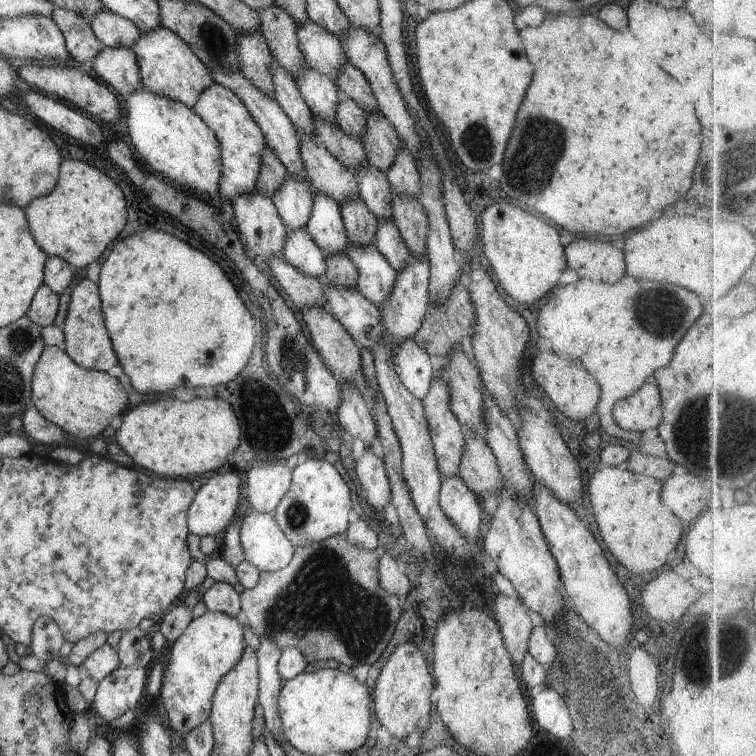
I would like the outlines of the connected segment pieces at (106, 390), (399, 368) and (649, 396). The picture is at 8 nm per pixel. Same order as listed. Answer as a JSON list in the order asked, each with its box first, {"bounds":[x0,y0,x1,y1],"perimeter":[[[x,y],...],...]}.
[{"bounds":[31,346,128,438],"perimeter":[[[45,346],[36,363],[31,382],[31,401],[48,422],[76,438],[100,438],[107,426],[116,425],[128,406],[124,386],[104,371],[78,366],[61,346]]]},{"bounds":[392,338,435,401],"perimeter":[[[406,338],[398,344],[398,348],[394,348],[392,364],[406,390],[422,401],[434,380],[435,371],[430,355],[416,344],[416,340]]]},{"bounds":[612,384,663,433],"perimeter":[[[643,384],[632,396],[616,402],[612,414],[616,424],[630,432],[642,433],[657,429],[663,417],[658,386]]]}]

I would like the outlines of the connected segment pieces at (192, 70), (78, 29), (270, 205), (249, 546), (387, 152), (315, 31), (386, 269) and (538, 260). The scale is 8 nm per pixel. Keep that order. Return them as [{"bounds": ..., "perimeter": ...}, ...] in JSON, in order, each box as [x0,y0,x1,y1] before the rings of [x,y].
[{"bounds":[132,27,215,109],"perimeter":[[[160,27],[143,32],[132,50],[140,68],[143,87],[154,94],[181,102],[188,108],[192,109],[200,94],[215,83],[209,68],[190,50],[190,46],[169,28]]]},{"bounds":[52,8,103,62],"perimeter":[[[54,8],[52,20],[58,25],[65,38],[66,48],[78,62],[88,62],[96,58],[103,45],[94,34],[89,21],[69,10]]]},{"bounds":[231,189,286,266],"perimeter":[[[258,189],[246,196],[236,196],[231,200],[234,207],[234,216],[239,230],[240,240],[244,243],[246,256],[257,265],[265,266],[270,256],[283,256],[284,244],[286,244],[286,228],[280,218],[271,196],[266,196]]]},{"bounds":[240,510,294,572],"perimeter":[[[252,510],[240,528],[240,544],[246,561],[264,572],[276,572],[290,564],[294,545],[286,538],[273,513]]]},{"bounds":[362,114,401,174],"perimeter":[[[381,114],[367,115],[366,126],[368,128],[364,132],[362,144],[366,151],[367,163],[386,174],[401,145],[396,129]]]},{"bounds":[297,19,349,84],"perimeter":[[[310,19],[297,27],[298,44],[306,63],[316,72],[326,74],[336,84],[336,78],[344,66],[349,66],[348,56],[340,44],[340,40],[326,32],[326,28],[314,24]]]},{"bounds":[346,243,397,308],"perimeter":[[[348,243],[346,255],[358,268],[356,289],[366,300],[380,308],[396,284],[397,272],[386,262],[376,246],[354,246]]]},{"bounds":[480,202,567,306],"perimeter":[[[494,202],[480,215],[482,222],[482,242],[480,242],[481,257],[485,265],[496,276],[498,286],[516,302],[524,302],[535,306],[536,303],[545,299],[558,286],[562,272],[567,268],[567,262],[564,254],[564,247],[560,243],[560,234],[558,228],[545,218],[538,217],[508,202]]]}]

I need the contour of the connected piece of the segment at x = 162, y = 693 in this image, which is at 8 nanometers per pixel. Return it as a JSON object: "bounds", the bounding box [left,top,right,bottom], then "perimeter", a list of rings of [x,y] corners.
{"bounds":[158,611,246,742],"perimeter":[[[206,611],[186,626],[182,636],[170,647],[170,658],[163,674],[158,695],[164,702],[169,725],[180,742],[184,736],[210,718],[212,699],[218,683],[238,664],[246,650],[244,629],[240,620],[224,613]]]}

